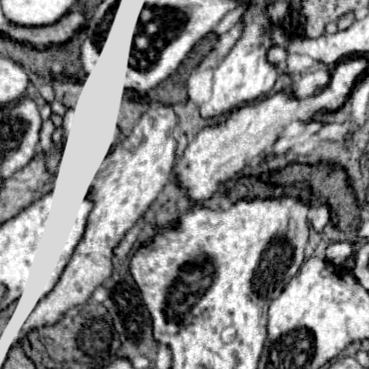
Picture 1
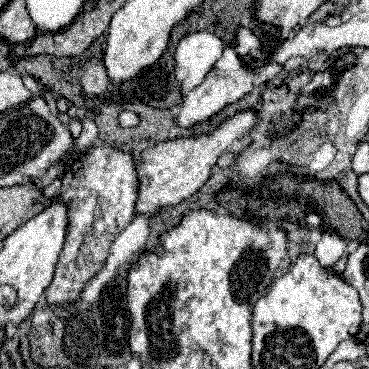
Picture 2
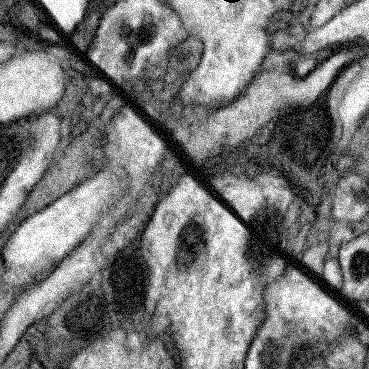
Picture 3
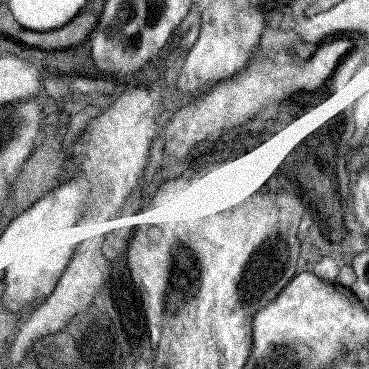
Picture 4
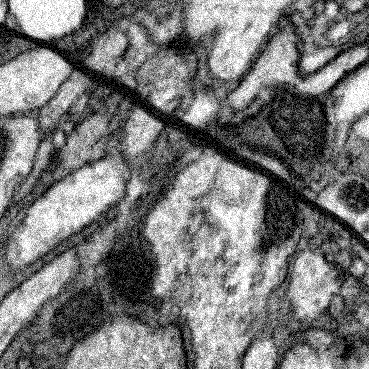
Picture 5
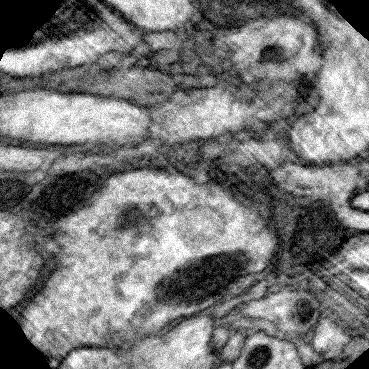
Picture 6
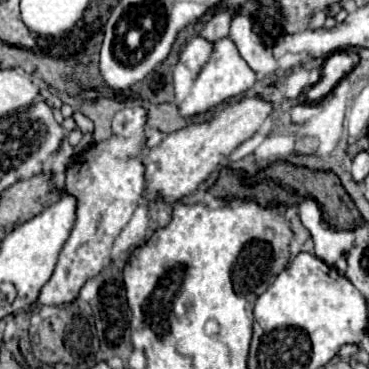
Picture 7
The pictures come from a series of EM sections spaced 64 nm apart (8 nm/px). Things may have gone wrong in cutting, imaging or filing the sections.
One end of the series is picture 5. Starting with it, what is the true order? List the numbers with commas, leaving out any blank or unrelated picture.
5, 6, 3, 4, 1, 7, 2

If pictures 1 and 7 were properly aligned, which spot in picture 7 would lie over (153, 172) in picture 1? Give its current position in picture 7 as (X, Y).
(134, 166)

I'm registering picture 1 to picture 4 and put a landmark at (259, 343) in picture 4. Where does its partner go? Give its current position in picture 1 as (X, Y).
(273, 333)

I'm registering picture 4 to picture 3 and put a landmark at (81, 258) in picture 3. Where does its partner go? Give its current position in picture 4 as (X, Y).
(79, 271)

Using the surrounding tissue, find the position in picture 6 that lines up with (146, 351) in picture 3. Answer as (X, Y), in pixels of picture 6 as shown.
(15, 253)

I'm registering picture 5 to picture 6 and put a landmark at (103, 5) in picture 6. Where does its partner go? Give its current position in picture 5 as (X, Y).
(3, 119)

